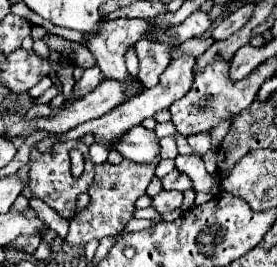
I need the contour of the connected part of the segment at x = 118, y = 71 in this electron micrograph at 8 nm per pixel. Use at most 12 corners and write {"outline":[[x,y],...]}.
{"outline":[[115,18],[83,34],[105,78],[127,78],[123,54],[151,24]]}

